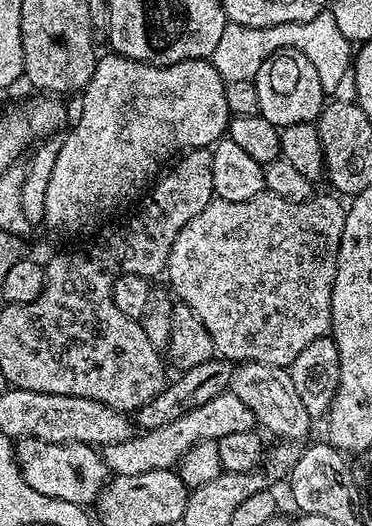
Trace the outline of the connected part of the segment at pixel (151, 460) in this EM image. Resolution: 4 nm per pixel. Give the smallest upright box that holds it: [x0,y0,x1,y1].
[102,392,257,476]

